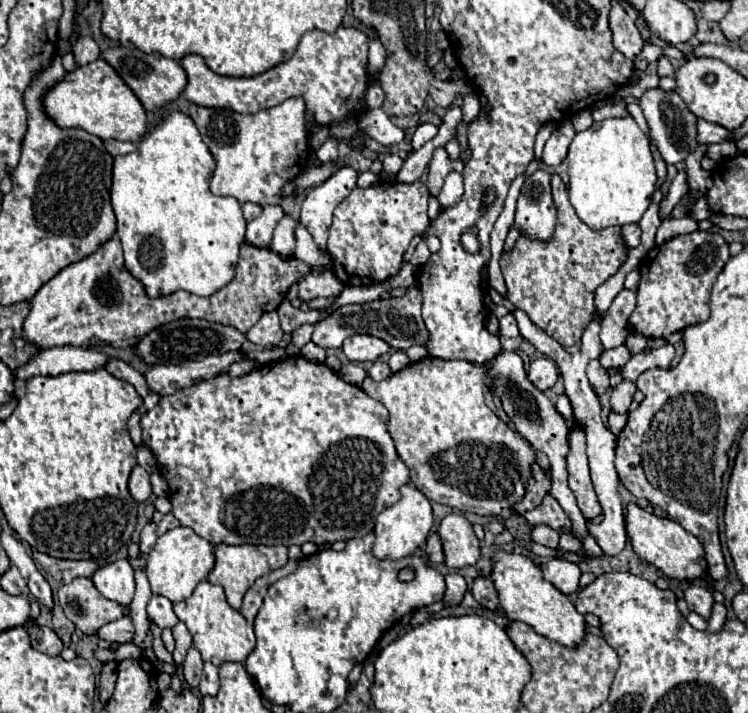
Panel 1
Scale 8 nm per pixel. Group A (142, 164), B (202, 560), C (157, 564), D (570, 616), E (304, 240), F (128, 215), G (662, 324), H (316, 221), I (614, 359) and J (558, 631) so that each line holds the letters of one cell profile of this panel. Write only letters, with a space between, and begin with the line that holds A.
A F
B C
D J
E
G
H
I

